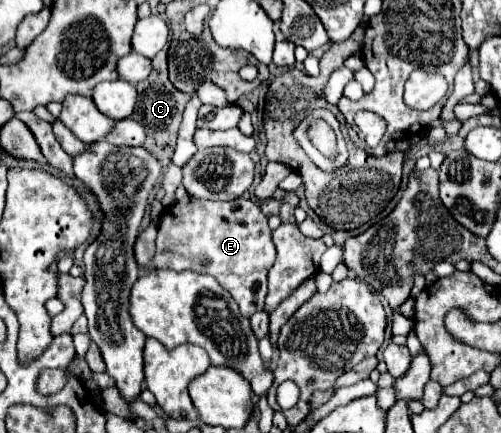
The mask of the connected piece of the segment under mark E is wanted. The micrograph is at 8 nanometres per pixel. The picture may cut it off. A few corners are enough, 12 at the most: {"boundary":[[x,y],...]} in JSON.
{"boundary":[[187,196],[161,214],[153,266],[215,276],[245,318],[273,262],[253,200]]}

